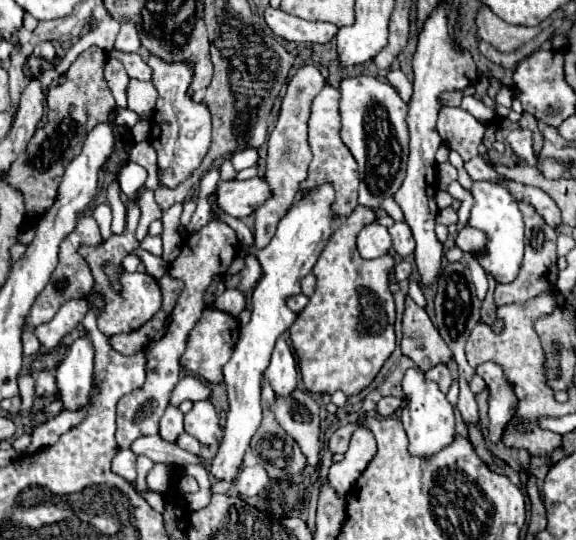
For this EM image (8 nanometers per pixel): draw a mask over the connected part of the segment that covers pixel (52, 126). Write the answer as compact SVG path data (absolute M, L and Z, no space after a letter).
M91 46L77 56L77 60L63 74L63 82L57 84L55 88L49 88L47 92L49 122L33 134L33 138L27 144L27 150L19 154L13 166L1 176L3 182L9 182L9 186L21 190L25 198L27 222L33 222L35 216L39 220L39 216L45 214L45 208L53 206L65 164L69 164L79 154L87 132L95 124L105 122L105 118L111 114L115 106L113 94L109 94L109 86L103 76L105 58L107 52L101 50L99 46Z

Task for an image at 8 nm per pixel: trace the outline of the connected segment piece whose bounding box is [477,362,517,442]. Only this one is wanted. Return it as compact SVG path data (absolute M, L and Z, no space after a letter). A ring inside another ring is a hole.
M485 362L477 366L477 374L489 386L489 440L499 442L507 422L515 414L517 398L511 386L505 382L503 370L497 364Z

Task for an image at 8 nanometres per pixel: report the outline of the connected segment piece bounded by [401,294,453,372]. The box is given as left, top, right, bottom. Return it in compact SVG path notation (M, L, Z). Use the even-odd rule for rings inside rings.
M409 294L405 296L401 350L425 372L441 362L449 364L453 358L449 346L445 346L437 328L431 324L425 308L417 306Z

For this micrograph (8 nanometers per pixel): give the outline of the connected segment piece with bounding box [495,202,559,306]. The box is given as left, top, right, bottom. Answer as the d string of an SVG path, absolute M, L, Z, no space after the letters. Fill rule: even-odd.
M519 202L519 208L523 210L523 218L525 218L525 260L521 266L519 276L509 282L509 284L497 284L495 288L495 304L503 306L503 304L525 304L527 300L539 296L539 294L551 294L555 290L557 284L557 276L559 276L559 268L557 268L557 234L555 230L535 212L533 206Z

